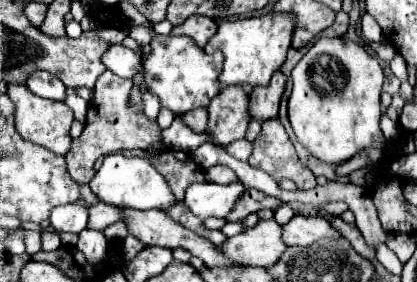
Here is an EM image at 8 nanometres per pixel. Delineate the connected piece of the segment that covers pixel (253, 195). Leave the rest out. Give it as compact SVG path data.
M248 189L242 197L240 197L240 201L236 203L236 207L234 207L234 211L226 217L228 221L242 221L246 215L250 215L250 213L256 213L256 211L260 211L260 209L276 209L280 205L280 199L276 199L276 197L270 197L270 195L266 195L266 193L262 193L262 191L258 191L258 189Z

